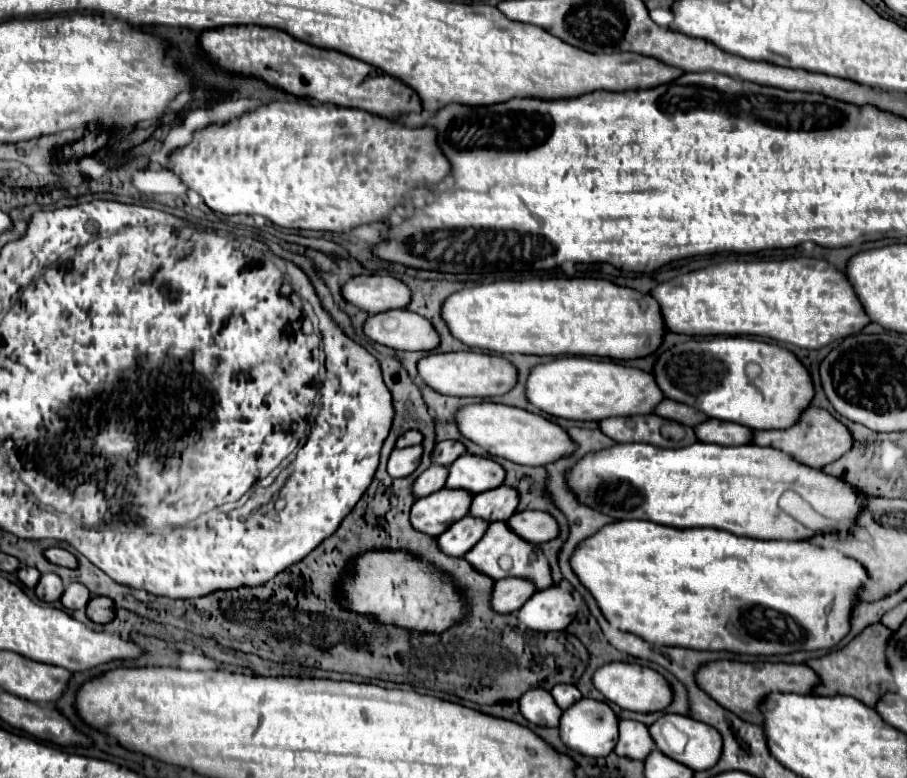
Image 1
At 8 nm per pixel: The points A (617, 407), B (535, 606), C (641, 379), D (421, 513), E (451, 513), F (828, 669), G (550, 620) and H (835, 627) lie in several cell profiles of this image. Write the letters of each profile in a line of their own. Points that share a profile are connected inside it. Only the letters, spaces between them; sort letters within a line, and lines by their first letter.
A C
B G
D E
F
H

